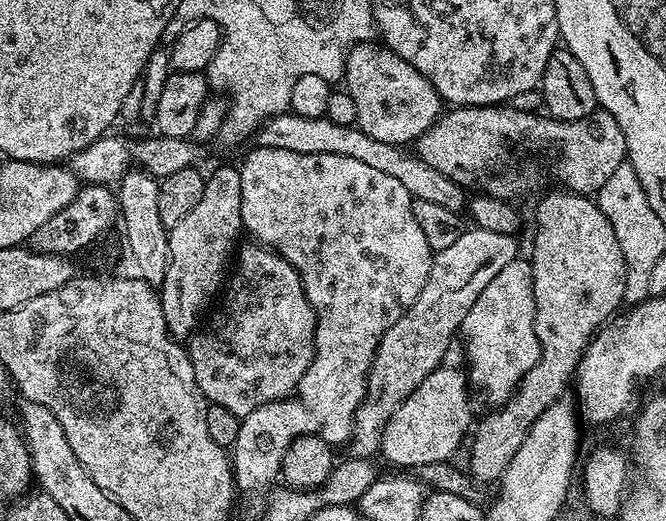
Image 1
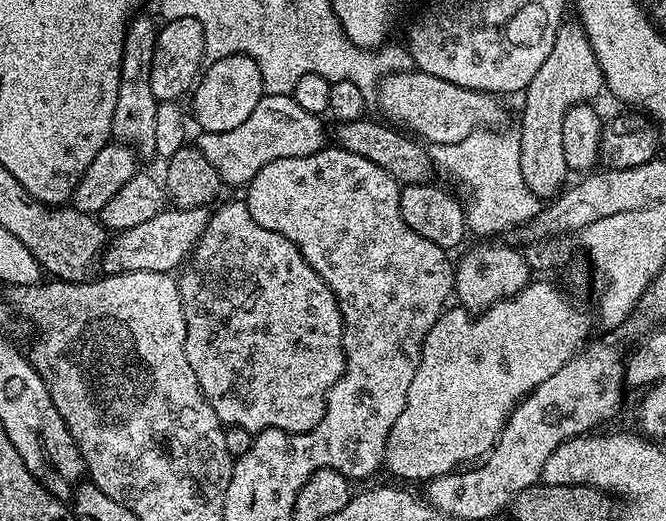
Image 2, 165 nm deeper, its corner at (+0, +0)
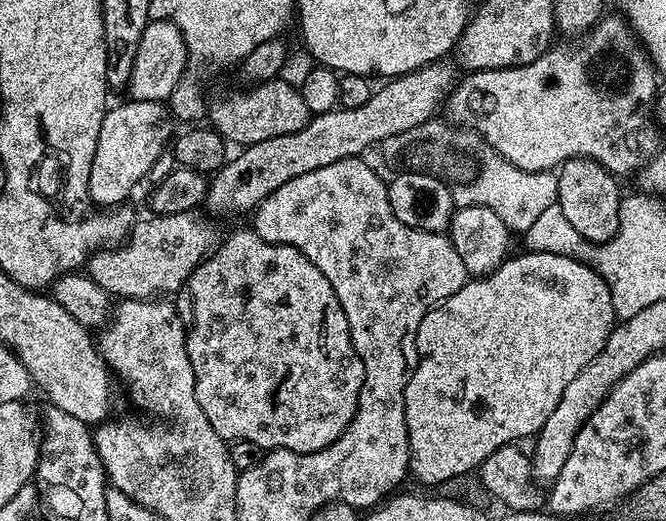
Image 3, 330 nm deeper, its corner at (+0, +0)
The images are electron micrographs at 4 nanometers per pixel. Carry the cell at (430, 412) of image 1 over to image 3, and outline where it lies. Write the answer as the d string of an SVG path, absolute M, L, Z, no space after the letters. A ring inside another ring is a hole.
M527 250L521 251L521 253L521 256L513 255L511 258L505 260L504 263L501 264L500 267L494 269L489 276L477 276L469 279L454 294L450 294L450 298L446 298L442 303L436 304L432 307L426 314L426 318L422 318L422 322L418 326L416 349L420 355L420 361L416 363L414 374L406 386L406 394L404 395L404 413L406 414L406 430L408 431L408 441L410 442L410 454L412 455L410 472L413 477L416 475L424 484L444 484L447 480L454 479L455 476L464 476L467 472L475 473L477 469L479 469L480 464L486 462L486 458L490 458L490 454L494 454L494 450L504 448L507 444L513 442L524 442L520 440L526 439L527 436L529 436L529 438L535 437L537 433L542 430L543 426L546 425L547 418L553 413L554 408L558 404L558 400L562 398L562 394L565 393L566 386L577 377L578 372L582 370L584 366L589 365L589 363L598 356L599 351L606 346L606 340L610 338L612 329L617 323L614 302L610 298L610 290L606 286L604 279L602 279L589 264L585 264L582 260L577 260L575 256L559 256L558 254L550 254L549 252L529 252Z

